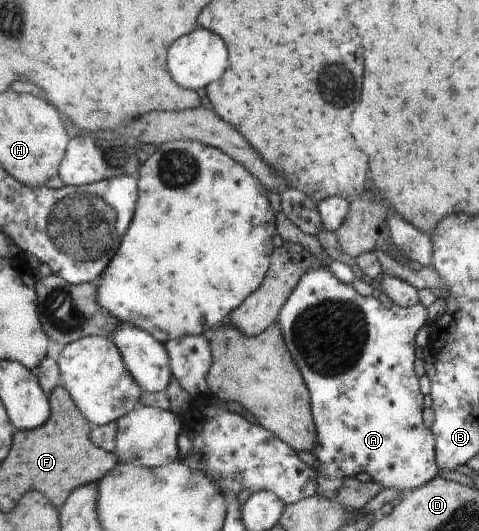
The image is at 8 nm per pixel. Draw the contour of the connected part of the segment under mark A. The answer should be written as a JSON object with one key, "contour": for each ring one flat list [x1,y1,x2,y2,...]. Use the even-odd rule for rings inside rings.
{"contour":[[328,266,317,267,310,270,310,274,306,274,306,278,302,278,302,286,298,286,298,290,294,291,294,298,290,298,290,302,286,303,286,310,282,310,282,318,277,318,276,322,281,327,284,334,286,346,290,346,290,354,294,354,294,358,298,358,298,366,302,370,304,382,308,387,309,393,312,395,311,413,317,428,317,444,314,446,314,455,316,456,316,471,320,477,320,487,317,493,328,500,336,500,338,496,337,482,343,479,356,477,360,472,366,472,374,482,381,484,381,488,396,488,403,492,409,492,424,486,428,481,438,474,437,464,437,444,436,436,432,430,428,430,422,424,422,392,418,388,418,378,414,374,414,362,416,362,416,354,414,354,414,336,416,332,428,324,426,322,426,308,418,303,414,306,402,307,393,304,390,308,384,308,373,295,360,296,354,289,352,284,346,284,337,278]]}

